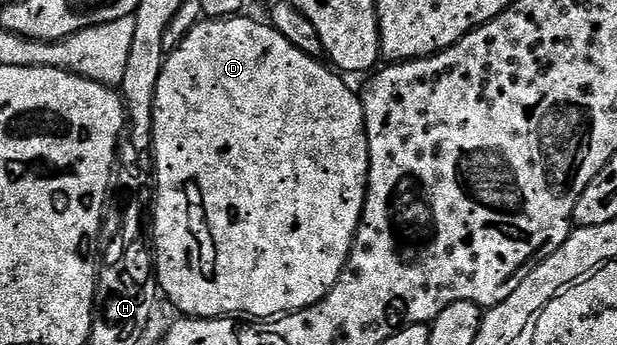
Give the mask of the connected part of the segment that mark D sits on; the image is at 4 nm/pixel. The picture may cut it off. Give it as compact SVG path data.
M246 17L199 22L196 28L192 28L192 32L188 32L188 36L184 36L180 48L167 54L160 80L156 84L152 151L154 176L156 187L158 186L158 195L154 198L154 218L152 217L156 277L164 298L179 310L179 315L188 318L245 316L250 320L273 320L283 314L295 314L298 310L315 306L332 292L332 288L340 280L358 226L362 222L362 209L366 203L366 186L370 182L370 153L359 91L354 91L346 83L349 81L341 73L331 69L325 61L300 52L296 44L284 40L284 36L276 32L274 26Z

